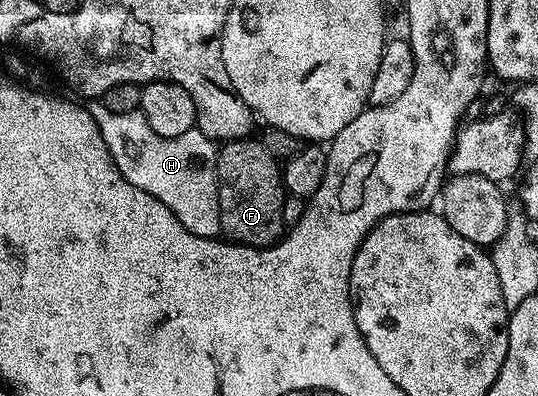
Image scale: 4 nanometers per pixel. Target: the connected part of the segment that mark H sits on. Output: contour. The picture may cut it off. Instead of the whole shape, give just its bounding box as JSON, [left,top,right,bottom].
[87,101,221,239]

